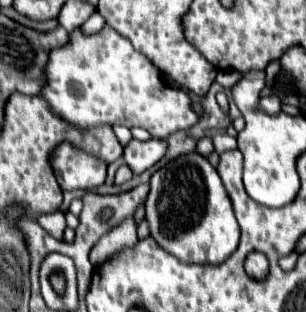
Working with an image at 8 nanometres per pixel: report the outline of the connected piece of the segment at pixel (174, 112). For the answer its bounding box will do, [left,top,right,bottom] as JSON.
[41,27,199,139]

